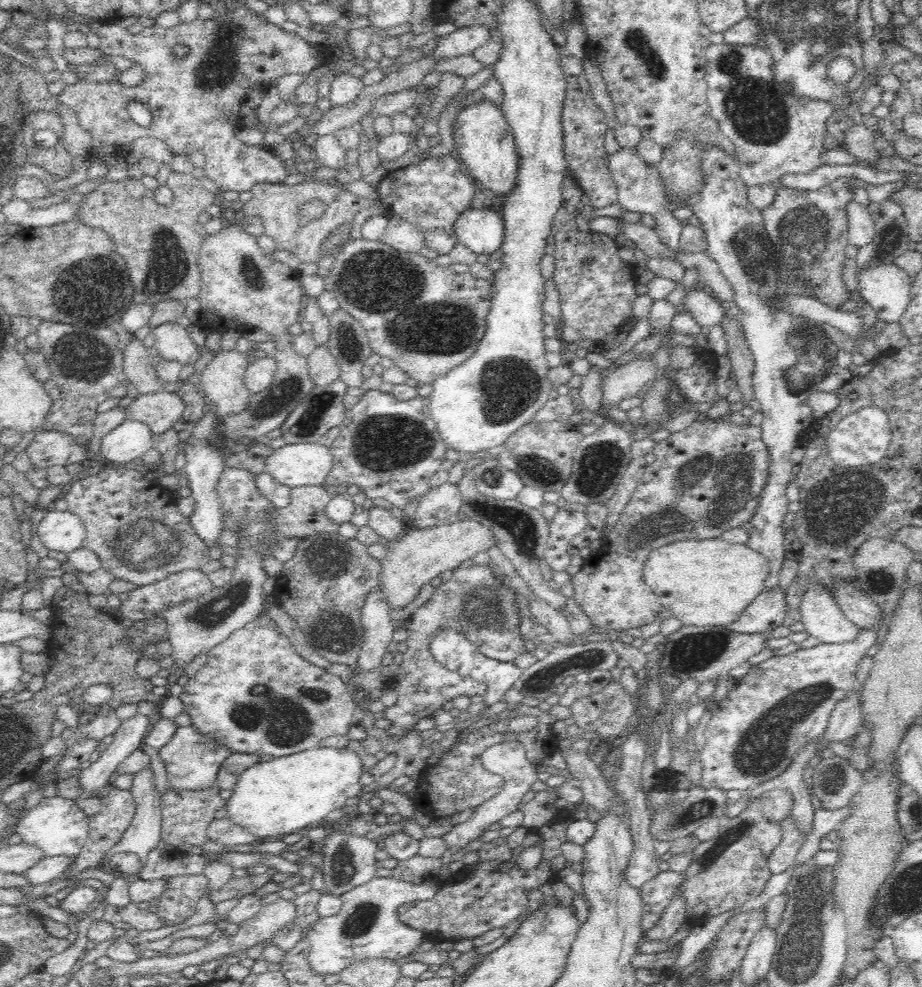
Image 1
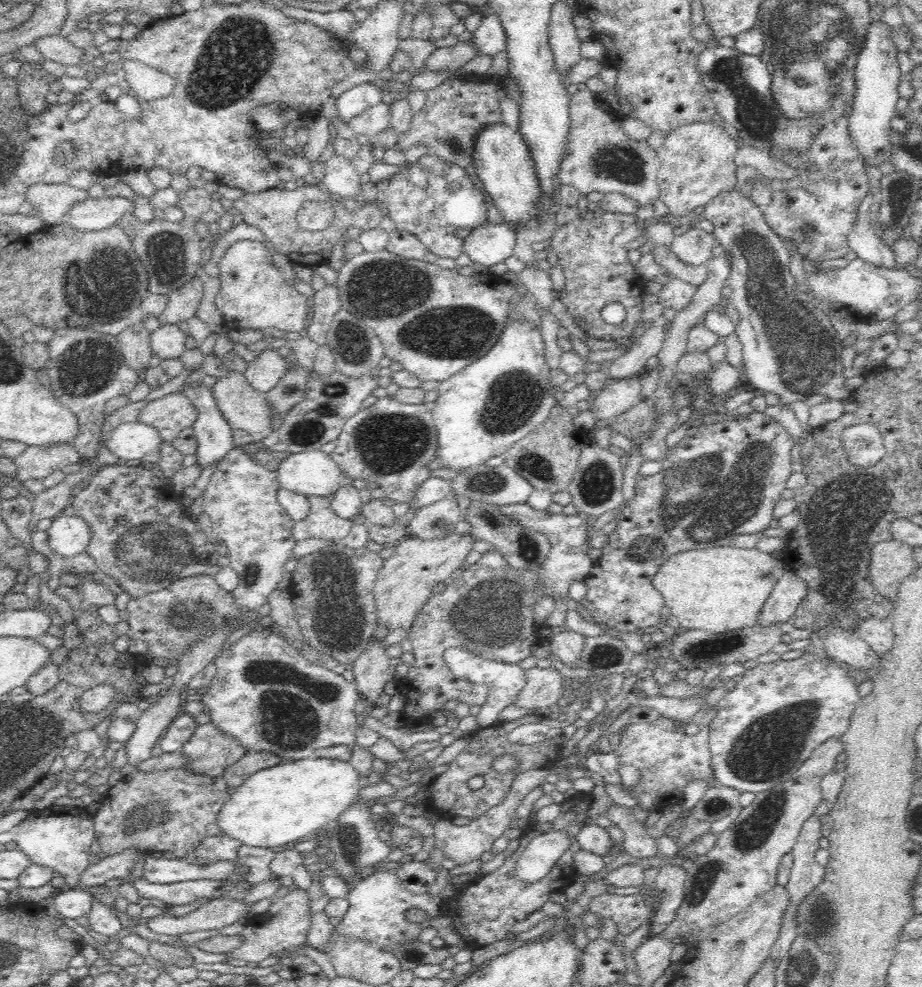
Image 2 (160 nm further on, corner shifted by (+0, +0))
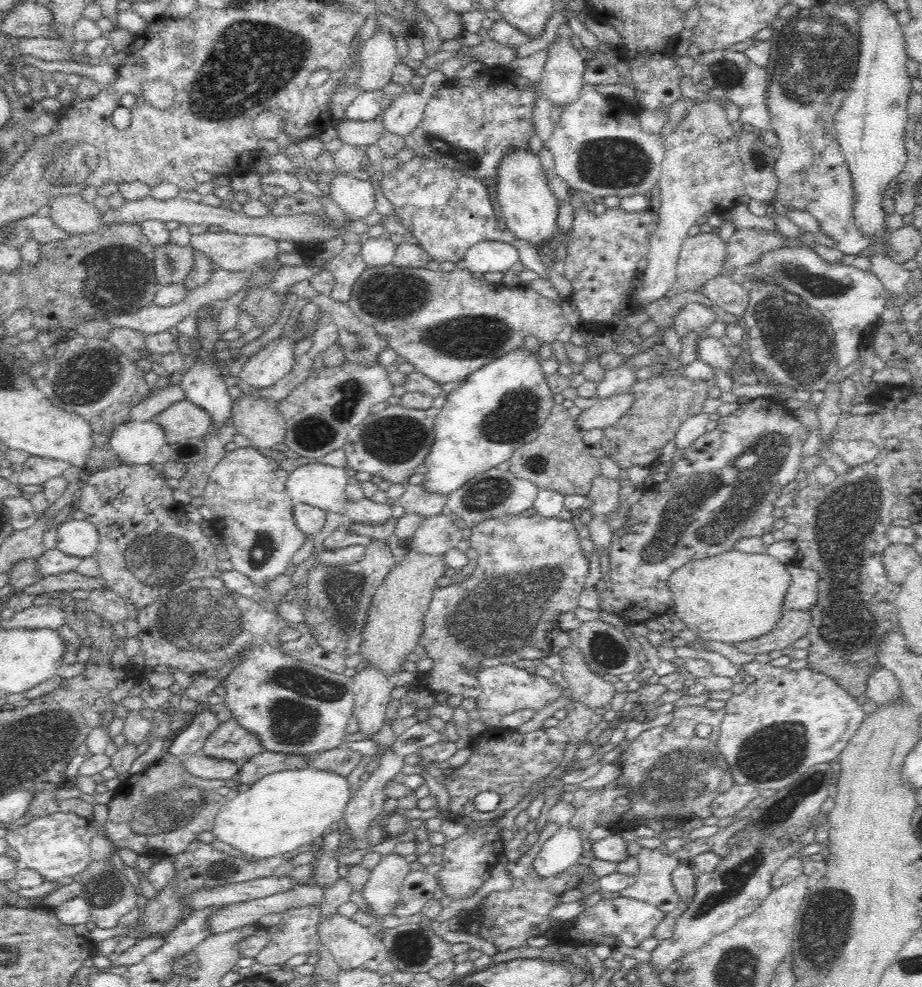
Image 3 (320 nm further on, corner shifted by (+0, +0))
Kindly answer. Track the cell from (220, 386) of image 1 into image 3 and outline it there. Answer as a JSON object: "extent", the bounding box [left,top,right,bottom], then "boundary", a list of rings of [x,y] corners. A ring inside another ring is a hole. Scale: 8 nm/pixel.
{"extent":[231,394,287,450],"boundary":[[[245,394],[233,400],[231,417],[237,434],[246,436],[254,449],[276,450],[285,443],[287,422],[276,406]]]}

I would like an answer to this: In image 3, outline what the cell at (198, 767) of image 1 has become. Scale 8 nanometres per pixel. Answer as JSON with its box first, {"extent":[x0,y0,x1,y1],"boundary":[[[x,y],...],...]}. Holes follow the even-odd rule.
{"extent":[202,720,265,763],"boundary":[[[236,720],[224,722],[210,735],[202,748],[205,755],[217,759],[242,763],[244,760],[263,753],[265,748],[258,735],[242,727]]]}

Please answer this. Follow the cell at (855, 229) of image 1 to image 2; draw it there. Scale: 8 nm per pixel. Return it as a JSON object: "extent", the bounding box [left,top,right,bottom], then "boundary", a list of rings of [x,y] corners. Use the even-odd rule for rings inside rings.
{"extent":[848,190,900,269],"boundary":[[[870,190],[859,208],[856,226],[848,238],[852,257],[857,256],[860,260],[876,267],[900,269],[890,246],[874,235],[872,226],[874,217],[870,208],[877,201],[878,195]]]}

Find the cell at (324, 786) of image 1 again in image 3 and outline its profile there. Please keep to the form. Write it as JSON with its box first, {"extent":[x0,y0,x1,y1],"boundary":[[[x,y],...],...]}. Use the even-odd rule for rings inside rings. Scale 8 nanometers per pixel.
{"extent":[211,766,351,861],"boundary":[[[311,766],[284,769],[252,785],[247,792],[216,807],[211,830],[214,840],[234,847],[240,856],[262,861],[308,849],[320,840],[332,822],[338,822],[351,800],[347,778],[332,771],[318,771]]]}

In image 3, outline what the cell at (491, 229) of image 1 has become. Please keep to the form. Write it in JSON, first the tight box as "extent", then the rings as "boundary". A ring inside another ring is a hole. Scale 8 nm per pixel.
{"extent":[463,242,520,274],"boundary":[[[482,242],[472,246],[463,258],[465,269],[478,274],[504,272],[520,261],[520,255],[514,246],[502,242]]]}

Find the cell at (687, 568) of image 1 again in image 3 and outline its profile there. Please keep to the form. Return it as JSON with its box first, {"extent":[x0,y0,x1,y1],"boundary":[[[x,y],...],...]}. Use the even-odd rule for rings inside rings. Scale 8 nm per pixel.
{"extent":[668,549,792,645],"boundary":[[[732,549],[718,556],[692,562],[676,569],[668,579],[675,614],[679,620],[704,641],[729,645],[750,642],[774,632],[778,621],[786,612],[783,602],[790,588],[792,577],[787,565],[766,553],[741,553]]]}

